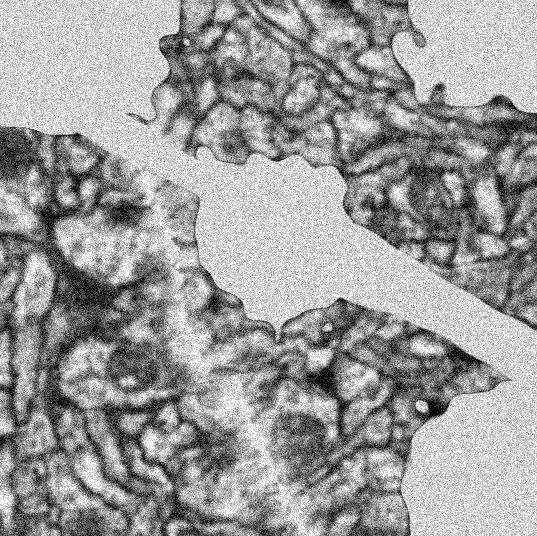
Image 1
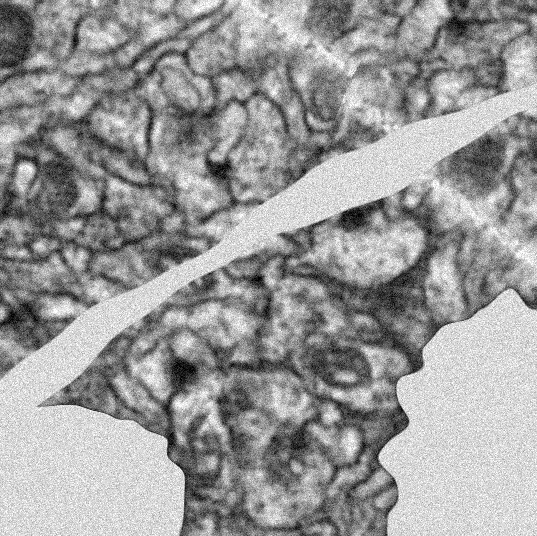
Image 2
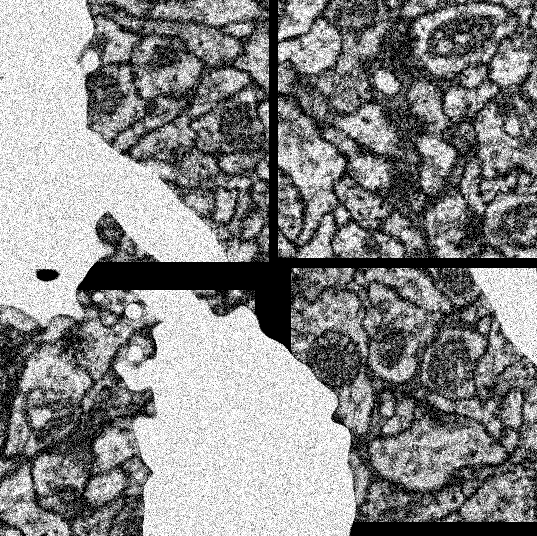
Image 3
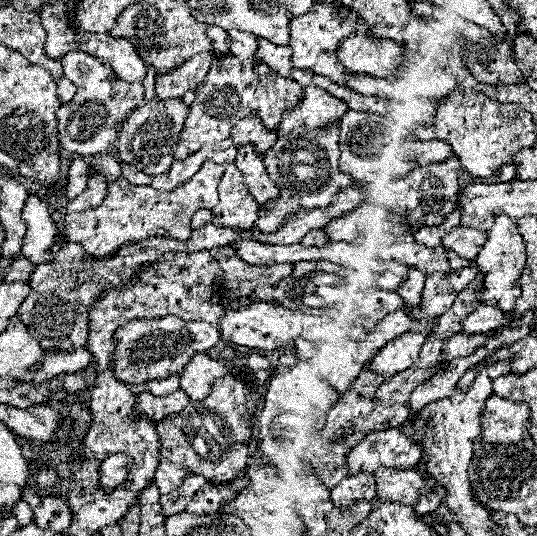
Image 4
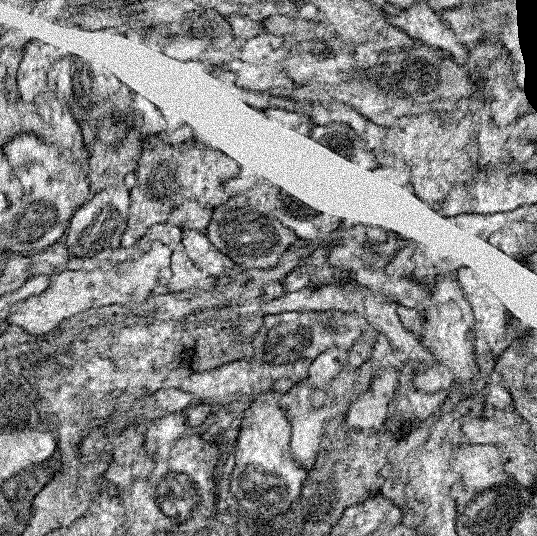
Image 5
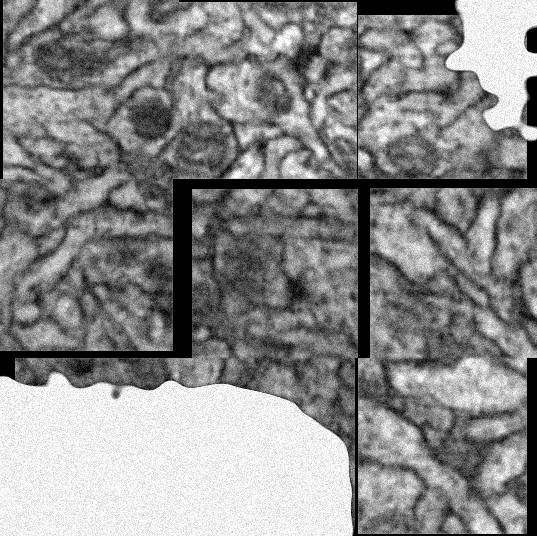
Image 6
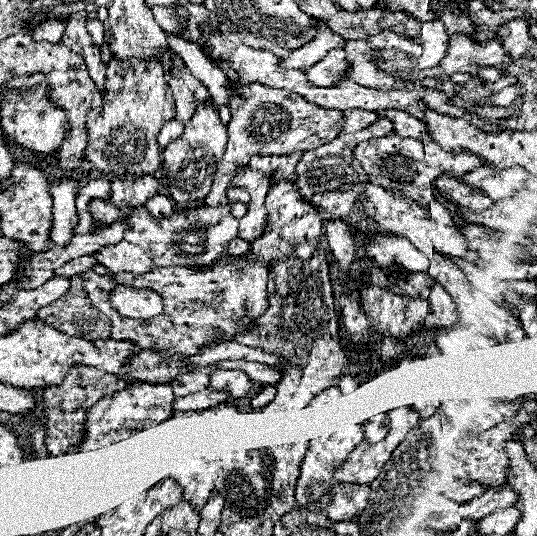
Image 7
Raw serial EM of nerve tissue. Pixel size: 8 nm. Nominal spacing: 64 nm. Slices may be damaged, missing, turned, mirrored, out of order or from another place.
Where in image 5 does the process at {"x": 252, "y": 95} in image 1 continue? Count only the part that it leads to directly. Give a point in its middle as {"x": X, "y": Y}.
{"x": 189, "y": 216}

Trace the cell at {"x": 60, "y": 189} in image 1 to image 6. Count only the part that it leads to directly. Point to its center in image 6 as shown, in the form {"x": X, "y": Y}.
{"x": 456, "y": 203}

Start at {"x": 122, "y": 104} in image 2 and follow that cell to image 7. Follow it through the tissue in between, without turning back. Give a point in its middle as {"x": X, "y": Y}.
{"x": 396, "y": 164}

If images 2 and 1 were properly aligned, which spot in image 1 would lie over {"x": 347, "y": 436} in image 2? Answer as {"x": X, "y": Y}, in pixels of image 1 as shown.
{"x": 153, "y": 433}

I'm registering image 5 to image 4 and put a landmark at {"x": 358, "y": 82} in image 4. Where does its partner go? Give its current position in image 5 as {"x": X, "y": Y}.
{"x": 321, "y": 98}

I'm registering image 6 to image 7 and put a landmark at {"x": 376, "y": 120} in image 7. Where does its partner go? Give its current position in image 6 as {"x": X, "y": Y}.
{"x": 179, "y": 71}

